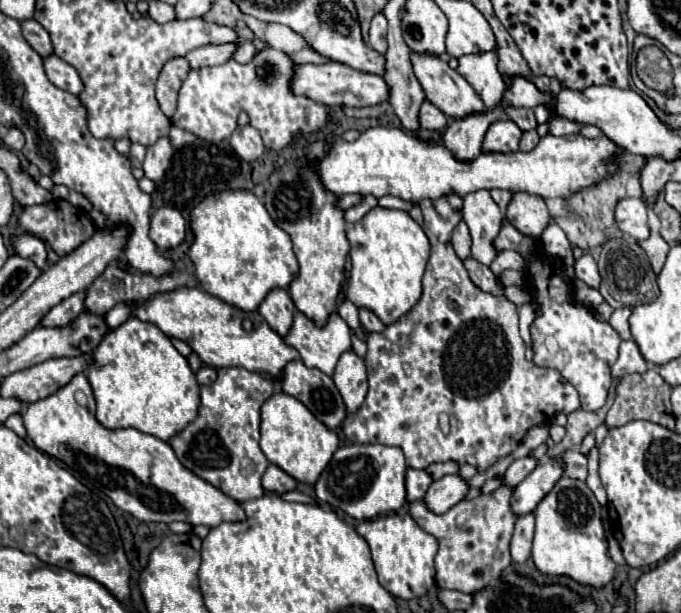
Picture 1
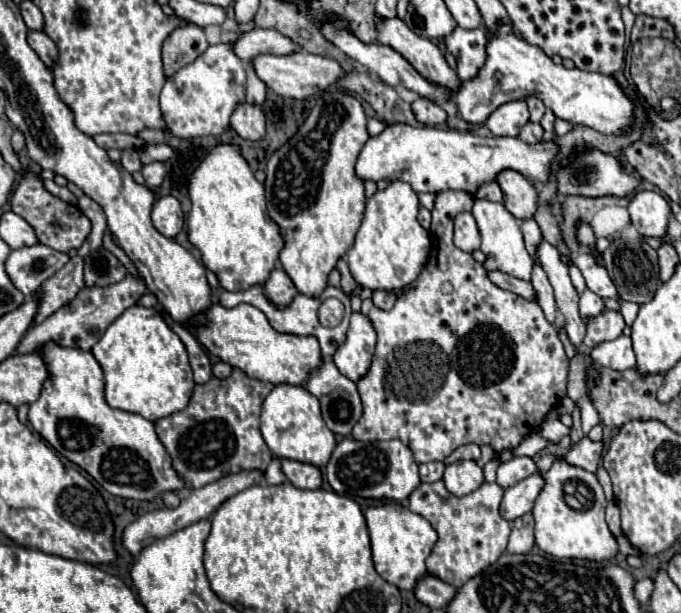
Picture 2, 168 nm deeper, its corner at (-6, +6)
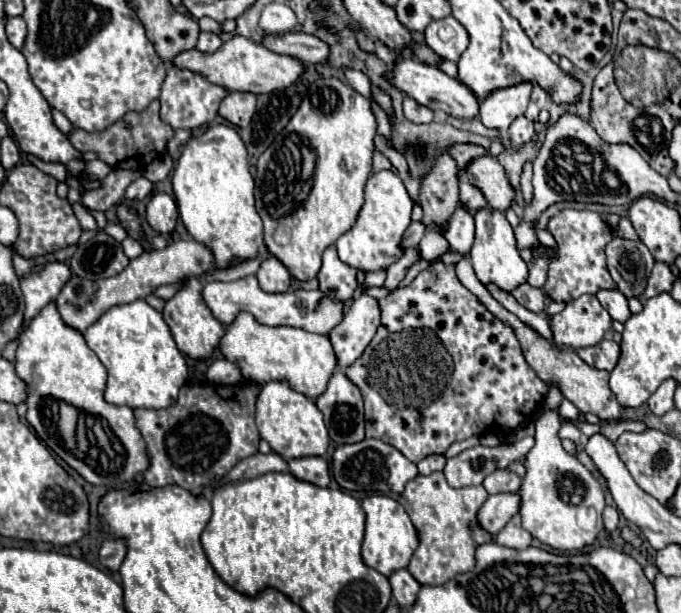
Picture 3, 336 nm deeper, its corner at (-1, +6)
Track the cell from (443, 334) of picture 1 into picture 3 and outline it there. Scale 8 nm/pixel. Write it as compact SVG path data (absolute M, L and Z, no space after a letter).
M435 260L433 264L429 264L429 268L421 270L409 286L391 292L387 298L381 298L379 306L381 306L381 326L379 326L377 334L373 336L373 340L365 348L365 352L353 364L349 364L345 368L345 376L361 390L363 400L365 400L367 438L377 438L377 440L383 440L383 442L395 446L403 456L407 456L411 462L417 464L421 458L425 458L429 454L445 454L447 448L457 440L465 440L469 436L483 436L483 434L489 434L489 432L495 432L495 430L503 430L503 432L515 430L523 420L531 420L533 414L543 404L543 400L549 392L547 384L525 362L521 346L519 346L513 330L507 328L493 314L489 314L485 310L485 306L457 280L455 264L443 264L441 260Z

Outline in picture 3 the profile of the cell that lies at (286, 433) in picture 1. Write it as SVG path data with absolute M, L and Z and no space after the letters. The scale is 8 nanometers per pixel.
M271 380L263 384L257 396L255 420L261 438L269 442L273 452L281 454L287 460L303 456L325 456L329 448L329 434L323 422L323 414L311 398L293 390L285 380Z

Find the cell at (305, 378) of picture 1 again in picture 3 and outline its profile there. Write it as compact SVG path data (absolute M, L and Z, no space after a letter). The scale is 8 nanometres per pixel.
M341 370L331 376L327 390L315 404L325 414L329 438L335 444L357 444L365 438L361 392Z

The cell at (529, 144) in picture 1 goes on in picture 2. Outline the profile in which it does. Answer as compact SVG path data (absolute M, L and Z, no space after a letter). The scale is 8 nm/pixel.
M528 122L528 124L522 128L522 132L520 132L518 138L524 140L524 142L528 142L528 144L536 144L536 142L542 140L542 136L544 136L542 126L540 126L540 124L534 124L534 122Z

